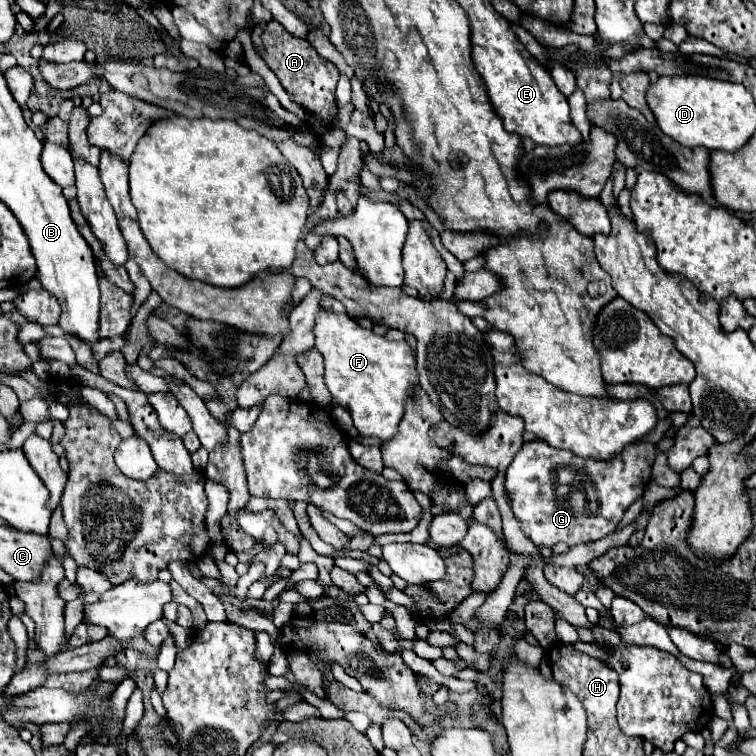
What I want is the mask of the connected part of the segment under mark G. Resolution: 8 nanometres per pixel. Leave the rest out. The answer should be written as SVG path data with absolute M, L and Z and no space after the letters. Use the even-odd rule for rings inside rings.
M533 441L533 443L525 443L521 447L521 451L517 453L507 468L505 474L508 474L508 477L505 489L511 499L513 513L517 515L517 519L521 519L521 527L523 527L525 535L529 535L529 539L533 543L537 543L537 547L553 547L555 543L561 543L561 541L567 543L569 547L581 545L581 543L591 543L591 541L603 539L605 535L615 531L615 527L619 525L619 521L621 521L623 513L629 509L629 505L637 497L643 495L643 489L649 483L651 465L653 465L655 455L657 455L657 447L653 443L637 443L635 447L629 447L629 451L625 451L625 455L617 455L617 459L613 459L613 463L597 463L595 459L581 459L581 457L573 455L571 451L555 449L545 441ZM577 479L591 481L593 489L589 489L589 485L581 485Z

